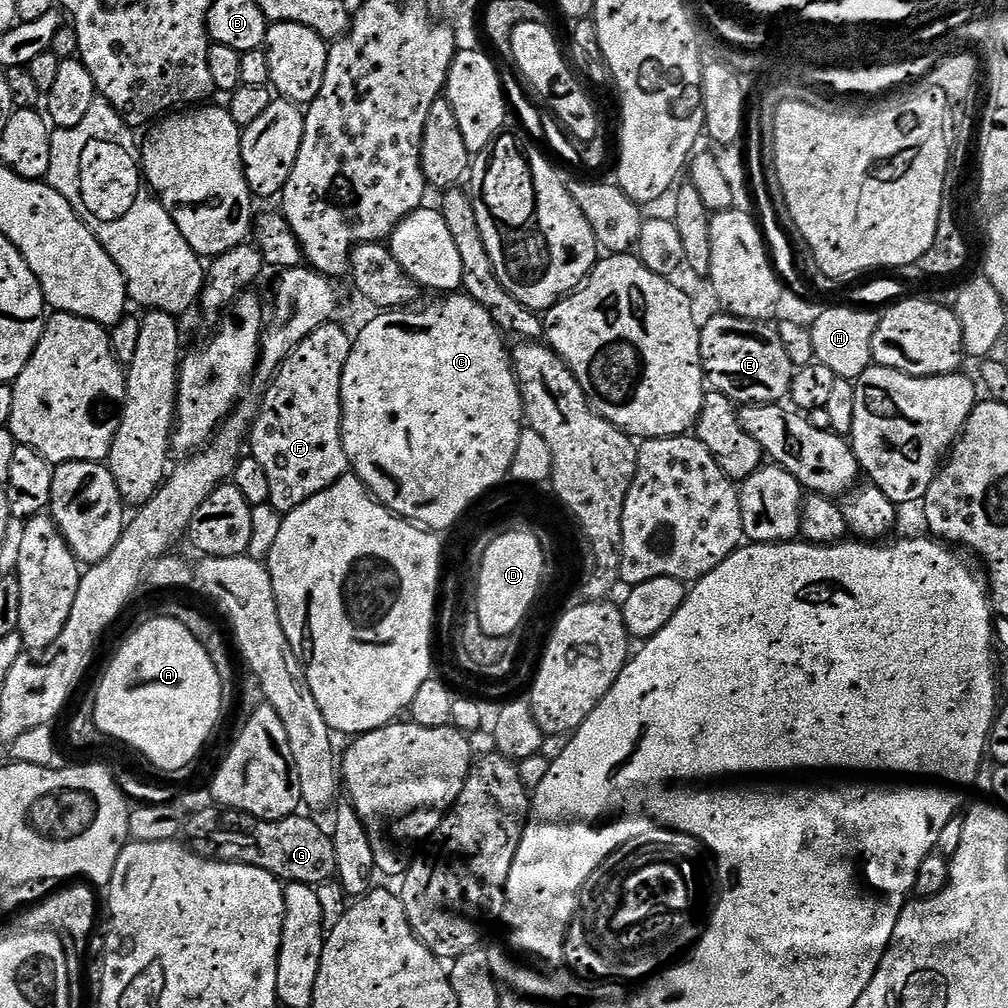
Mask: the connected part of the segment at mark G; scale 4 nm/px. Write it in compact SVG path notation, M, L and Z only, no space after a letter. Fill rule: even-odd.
M293 813L284 819L259 821L252 842L234 842L223 850L221 857L228 862L252 865L285 883L306 884L312 887L331 881L337 872L337 859L331 835L313 817Z

